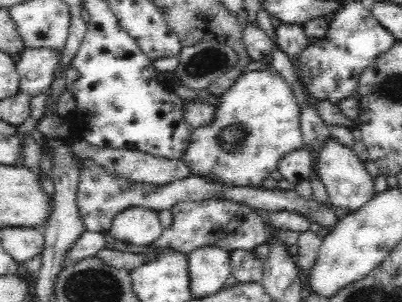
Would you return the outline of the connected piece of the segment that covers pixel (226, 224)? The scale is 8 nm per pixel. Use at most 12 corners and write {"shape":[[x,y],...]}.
{"shape":[[180,202],[173,227],[138,251],[254,251],[269,240],[250,206]]}

